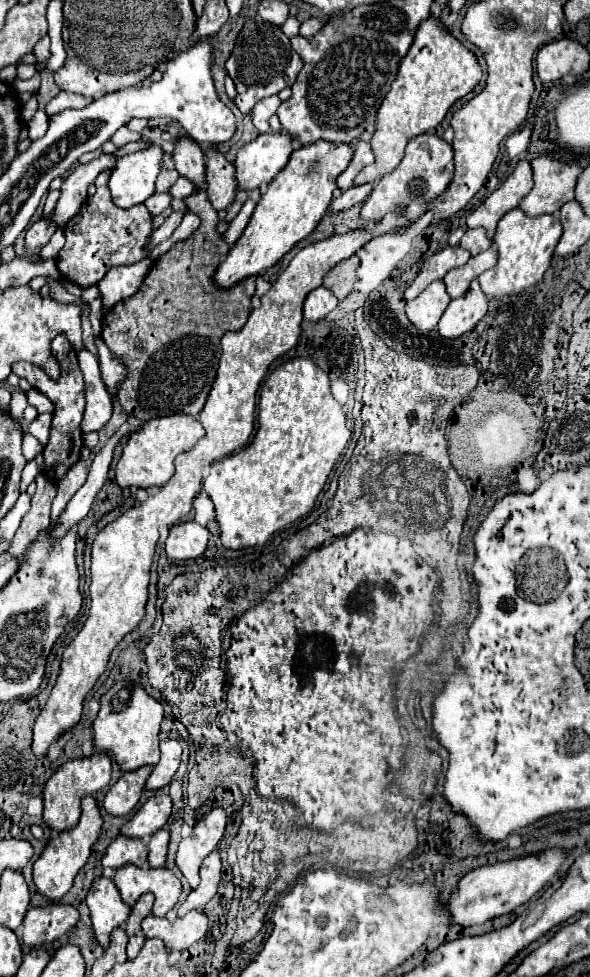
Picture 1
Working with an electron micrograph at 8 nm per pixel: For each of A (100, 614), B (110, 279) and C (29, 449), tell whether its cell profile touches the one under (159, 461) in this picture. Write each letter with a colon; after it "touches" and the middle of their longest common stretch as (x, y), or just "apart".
A: touches (182, 452)
B: apart
C: apart

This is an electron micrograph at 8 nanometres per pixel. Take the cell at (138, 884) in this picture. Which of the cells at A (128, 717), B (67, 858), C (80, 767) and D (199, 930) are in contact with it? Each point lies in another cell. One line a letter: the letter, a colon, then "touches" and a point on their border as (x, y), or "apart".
A: apart
B: apart
C: apart
D: touches (157, 916)

